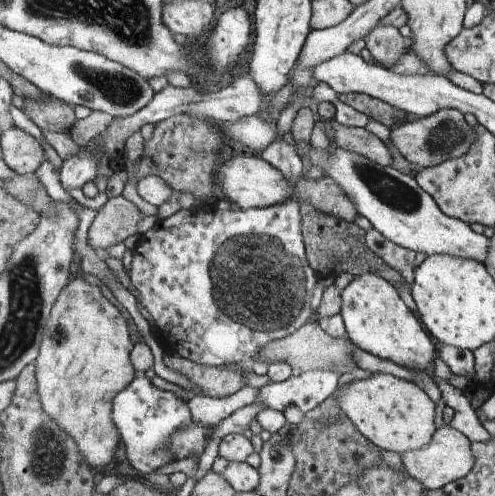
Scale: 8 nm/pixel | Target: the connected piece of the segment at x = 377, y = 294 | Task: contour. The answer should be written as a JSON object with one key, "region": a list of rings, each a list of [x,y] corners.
{"region":[[[368,272],[358,275],[343,290],[342,314],[349,337],[360,349],[408,369],[424,370],[428,375],[433,373],[434,346],[430,336],[424,332],[418,318],[400,300],[394,286],[390,286],[390,282],[378,274]]]}

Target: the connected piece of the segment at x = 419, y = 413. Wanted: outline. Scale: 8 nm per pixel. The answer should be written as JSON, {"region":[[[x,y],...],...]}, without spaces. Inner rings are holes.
{"region":[[[378,373],[366,378],[366,380],[356,380],[341,386],[336,396],[338,396],[340,408],[352,418],[358,429],[383,450],[402,455],[404,452],[425,448],[430,444],[430,438],[433,438],[432,434],[436,430],[436,426],[434,426],[434,422],[436,422],[434,420],[436,418],[434,416],[434,402],[432,402],[429,394],[413,381],[403,380],[387,373]]]}

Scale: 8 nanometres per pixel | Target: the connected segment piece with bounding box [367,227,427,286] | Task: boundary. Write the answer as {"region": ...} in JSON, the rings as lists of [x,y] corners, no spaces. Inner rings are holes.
{"region":[[[375,227],[369,230],[367,238],[370,248],[397,272],[404,277],[408,285],[416,279],[416,271],[426,261],[426,254],[413,252],[403,248],[401,245],[394,244],[384,237]]]}

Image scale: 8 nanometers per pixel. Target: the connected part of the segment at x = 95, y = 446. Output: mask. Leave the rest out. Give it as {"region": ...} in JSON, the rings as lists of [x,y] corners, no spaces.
{"region":[[[76,278],[62,292],[46,326],[40,357],[34,362],[38,392],[46,412],[74,436],[92,467],[112,464],[123,442],[114,422],[114,406],[117,397],[140,375],[131,358],[135,346],[124,312],[106,298],[100,286]]]}

